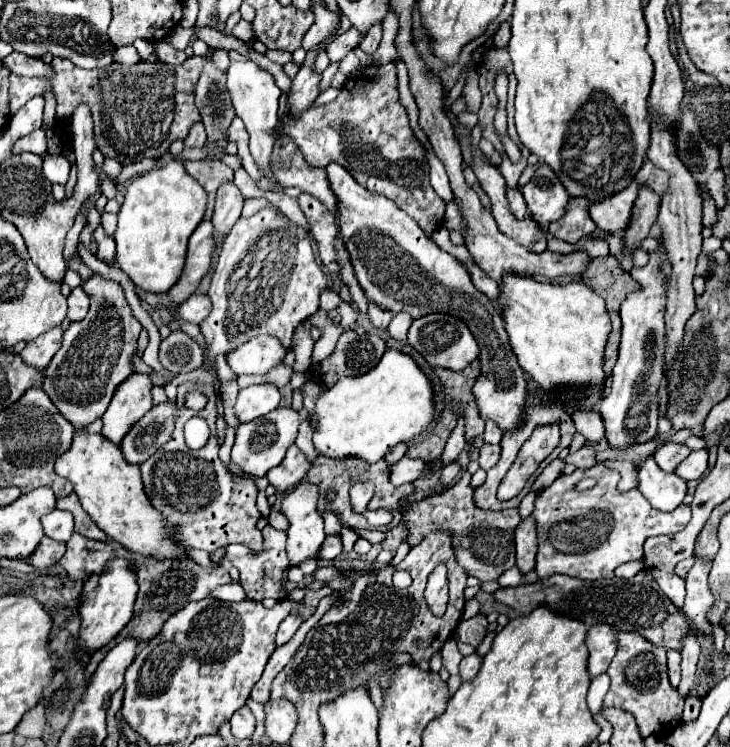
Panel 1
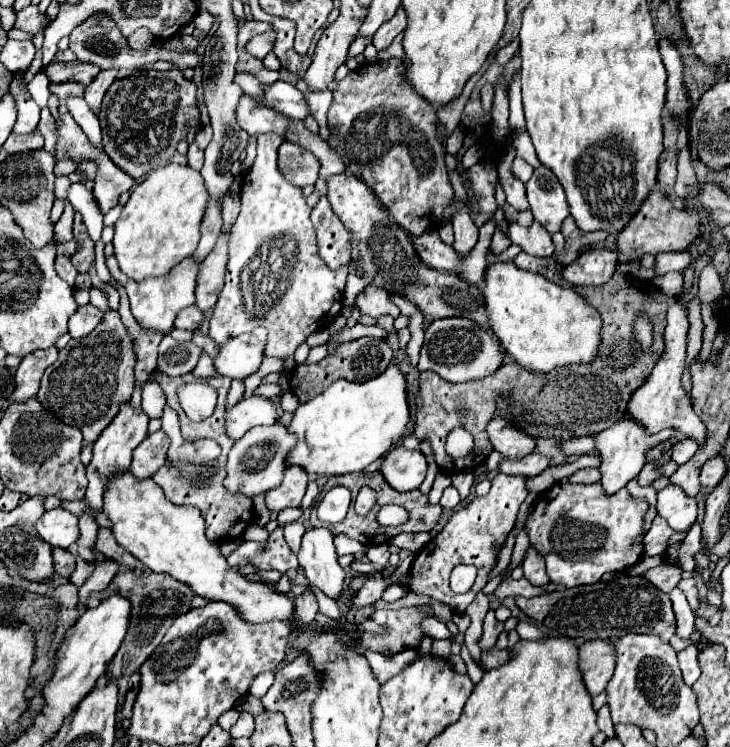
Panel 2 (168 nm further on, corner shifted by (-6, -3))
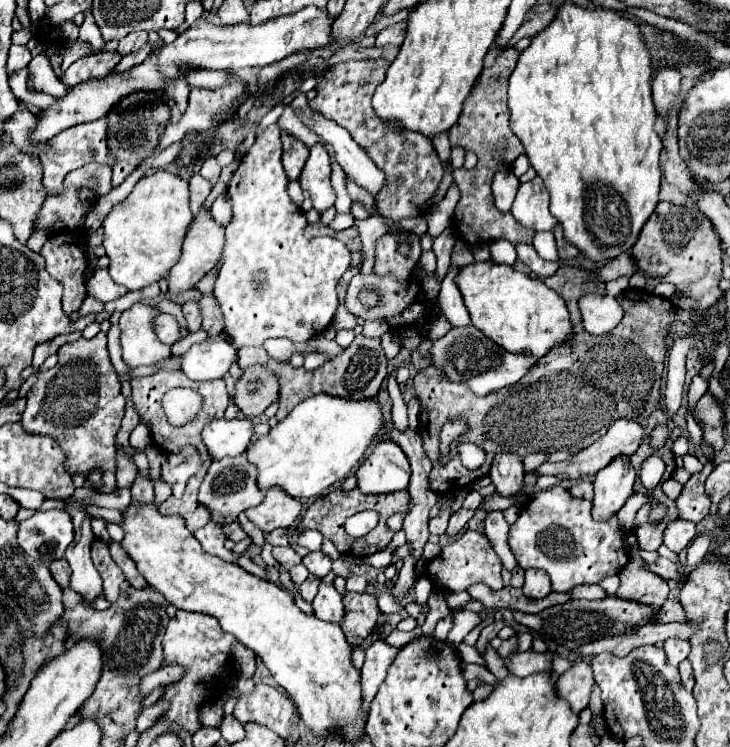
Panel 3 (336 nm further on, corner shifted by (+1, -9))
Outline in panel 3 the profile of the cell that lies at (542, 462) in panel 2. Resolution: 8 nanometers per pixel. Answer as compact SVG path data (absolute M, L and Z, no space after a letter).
M618 419L616 423L610 425L610 429L606 431L604 437L600 437L596 443L592 443L590 447L582 449L580 453L576 453L572 457L572 461L564 461L564 463L544 463L540 465L534 475L556 475L558 479L580 479L580 477L588 477L588 475L596 475L600 471L600 467L606 467L606 463L610 463L614 457L618 455L632 455L632 451L636 451L636 447L640 447L644 439L644 425L632 421L632 419Z

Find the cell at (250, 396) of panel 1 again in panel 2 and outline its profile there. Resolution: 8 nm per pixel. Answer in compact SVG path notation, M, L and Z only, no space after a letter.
M251 395L249 399L239 401L231 411L225 415L225 431L229 439L241 439L251 427L257 425L273 425L277 421L275 405L269 399Z

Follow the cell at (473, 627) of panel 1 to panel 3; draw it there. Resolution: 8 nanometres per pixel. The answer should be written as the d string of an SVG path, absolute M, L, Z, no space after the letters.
M516 635L510 637L510 639L506 639L506 641L502 641L500 637L494 637L494 639L490 641L490 645L492 645L502 657L508 657L510 653L516 651Z

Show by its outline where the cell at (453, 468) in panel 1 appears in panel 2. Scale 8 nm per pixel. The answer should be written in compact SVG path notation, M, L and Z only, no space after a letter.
M447 487L443 497L441 497L441 507L443 509L455 509L459 505L459 501L461 501L461 497L459 497L457 489L455 487Z

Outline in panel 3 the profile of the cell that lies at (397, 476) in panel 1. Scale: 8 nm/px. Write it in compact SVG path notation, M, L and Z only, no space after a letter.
M378 441L356 471L362 493L394 493L408 489L410 467L404 451L392 441Z

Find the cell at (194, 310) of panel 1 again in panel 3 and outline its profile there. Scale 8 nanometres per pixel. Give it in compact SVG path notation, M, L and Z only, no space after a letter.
M162 313L162 315L156 317L154 325L156 325L156 335L158 335L158 339L162 343L172 345L172 343L178 341L178 337L180 337L180 325L178 325L178 321L176 321L174 315Z

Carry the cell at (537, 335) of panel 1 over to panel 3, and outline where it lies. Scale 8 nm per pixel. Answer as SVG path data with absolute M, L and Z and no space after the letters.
M484 261L462 267L456 283L466 299L464 305L468 307L472 325L506 351L526 353L540 359L550 349L568 343L574 335L564 299L540 279L518 273L508 265Z

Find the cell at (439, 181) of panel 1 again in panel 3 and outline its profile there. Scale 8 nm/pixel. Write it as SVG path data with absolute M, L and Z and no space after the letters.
M452 265L442 281L442 289L440 289L440 295L438 295L438 303L444 311L444 315L448 317L448 321L456 327L462 327L462 325L468 325L470 323L470 315L464 307L464 299L460 295L460 289L456 287L456 275L460 273L460 265Z

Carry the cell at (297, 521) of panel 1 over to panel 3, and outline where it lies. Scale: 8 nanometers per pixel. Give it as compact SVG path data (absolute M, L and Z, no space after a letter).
M320 579L318 593L312 601L314 615L322 621L342 621L344 615L344 605L342 605L342 595L336 591L334 583L326 583Z

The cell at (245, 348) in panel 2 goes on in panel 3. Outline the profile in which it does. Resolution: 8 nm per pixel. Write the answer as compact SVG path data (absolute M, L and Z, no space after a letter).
M206 339L182 355L182 373L194 381L222 379L238 363L238 351L224 339Z

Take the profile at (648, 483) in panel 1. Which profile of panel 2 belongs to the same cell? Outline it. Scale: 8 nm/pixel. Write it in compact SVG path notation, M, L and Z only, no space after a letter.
M667 485L657 493L657 513L675 531L689 531L697 519L697 501L687 497L677 485Z

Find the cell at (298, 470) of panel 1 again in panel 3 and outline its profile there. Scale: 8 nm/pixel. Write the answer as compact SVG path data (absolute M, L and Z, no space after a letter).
M270 487L266 491L266 499L258 507L248 509L246 515L264 533L270 533L278 527L292 527L300 511L302 511L302 503L298 499L284 495L280 487Z

